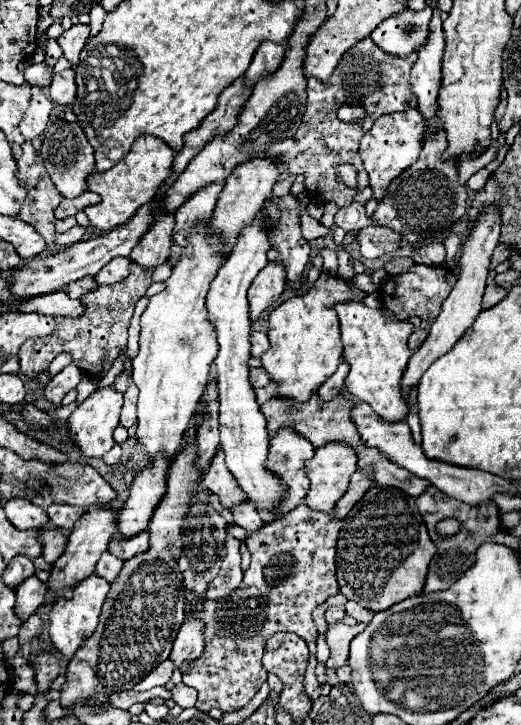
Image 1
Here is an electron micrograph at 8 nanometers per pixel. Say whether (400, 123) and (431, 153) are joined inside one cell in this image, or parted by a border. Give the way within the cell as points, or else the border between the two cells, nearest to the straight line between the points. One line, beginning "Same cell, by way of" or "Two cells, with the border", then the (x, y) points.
Two cells, with the border (379, 201), (386, 196), (390, 182), (418, 160), (423, 148), (427, 128)

